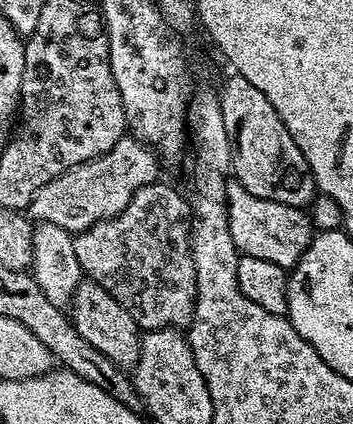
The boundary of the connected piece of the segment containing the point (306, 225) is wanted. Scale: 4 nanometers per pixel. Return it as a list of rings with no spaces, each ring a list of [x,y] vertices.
[[[236,179],[226,184],[225,190],[229,201],[231,239],[238,254],[251,259],[267,259],[267,263],[292,270],[315,236],[315,228],[309,222],[306,210],[296,209],[287,203],[275,203],[271,199],[259,199],[259,195],[251,195],[251,191],[247,191],[247,187],[240,185]]]

